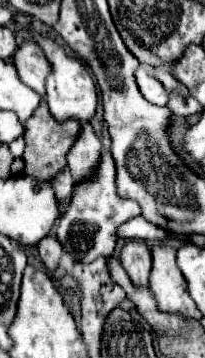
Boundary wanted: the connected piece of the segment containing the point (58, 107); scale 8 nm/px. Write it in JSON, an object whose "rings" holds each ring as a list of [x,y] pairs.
{"rings":[[[31,31],[33,39],[41,45],[41,49],[47,53],[47,59],[51,61],[53,65],[53,71],[51,71],[51,77],[47,79],[47,105],[49,105],[49,111],[51,115],[63,123],[67,119],[77,119],[77,121],[91,121],[91,117],[95,115],[95,107],[97,107],[97,85],[91,77],[91,73],[87,71],[87,67],[75,59],[75,57],[69,57],[65,53],[65,49],[61,49],[53,39],[47,39],[47,37],[41,37],[39,33]]]}

